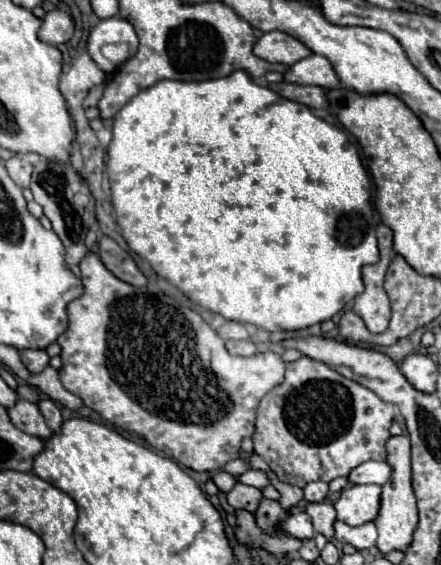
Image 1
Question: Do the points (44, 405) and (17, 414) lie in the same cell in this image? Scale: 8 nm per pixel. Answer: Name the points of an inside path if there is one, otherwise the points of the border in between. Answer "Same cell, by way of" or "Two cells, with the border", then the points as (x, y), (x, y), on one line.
Two cells, with the border (37, 404), (48, 428), (53, 433)

